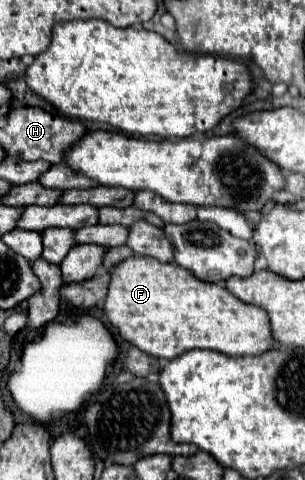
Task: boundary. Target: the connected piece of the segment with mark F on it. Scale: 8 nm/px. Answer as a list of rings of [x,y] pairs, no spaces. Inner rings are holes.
[[[130,257],[126,261],[122,261],[114,271],[110,271],[112,275],[112,281],[110,281],[110,287],[108,287],[108,297],[106,297],[106,303],[104,303],[104,313],[106,317],[110,319],[112,325],[116,325],[120,329],[120,335],[130,341],[132,345],[136,345],[138,349],[142,349],[144,353],[148,355],[154,355],[154,357],[160,357],[160,359],[174,359],[186,351],[192,351],[192,349],[212,349],[212,351],[220,351],[220,353],[226,353],[226,355],[260,355],[264,351],[270,351],[272,349],[272,329],[270,329],[270,319],[268,319],[268,313],[262,309],[262,307],[256,307],[256,305],[250,305],[250,303],[244,303],[240,299],[236,299],[226,287],[218,285],[218,283],[206,283],[206,281],[200,281],[192,271],[188,269],[182,269],[180,265],[176,263],[160,263],[156,261],[154,257]]]

